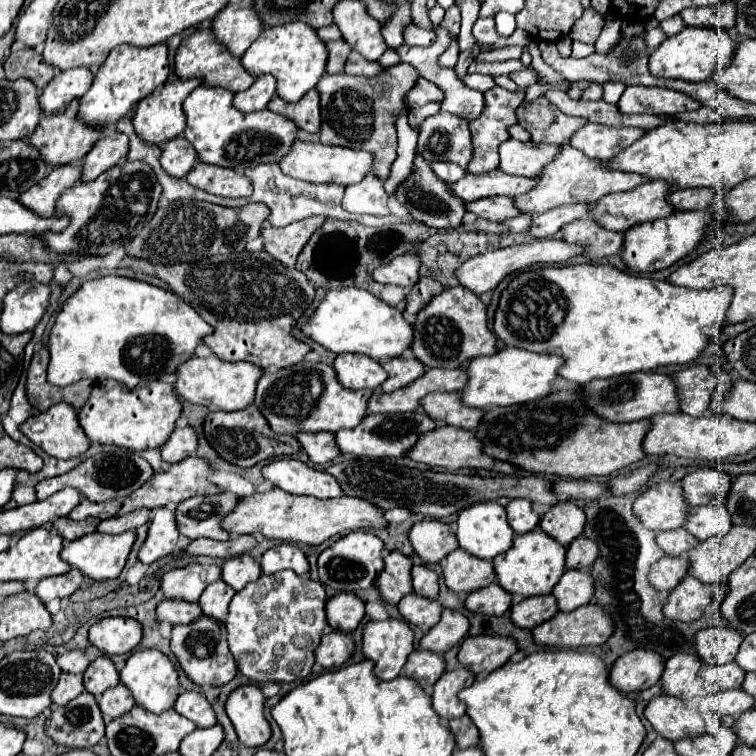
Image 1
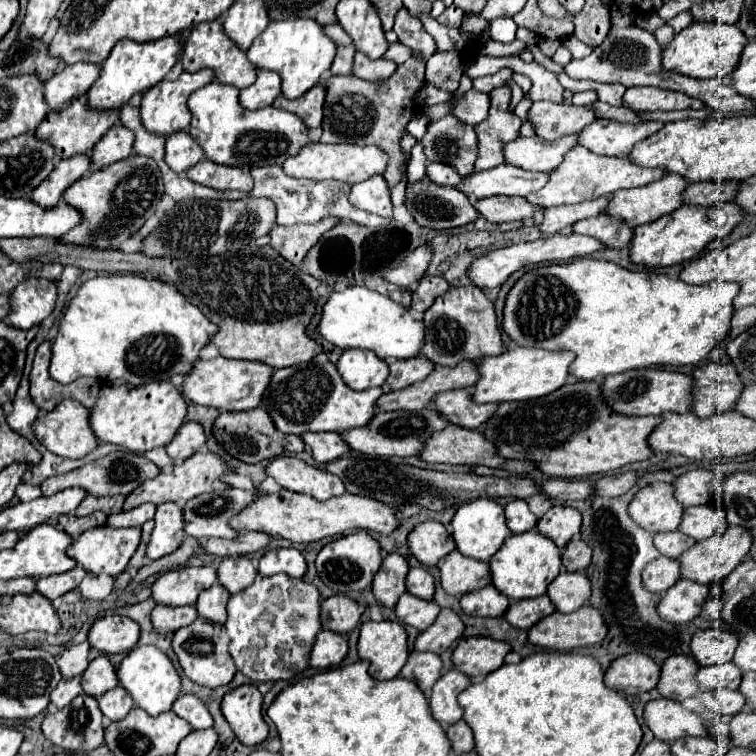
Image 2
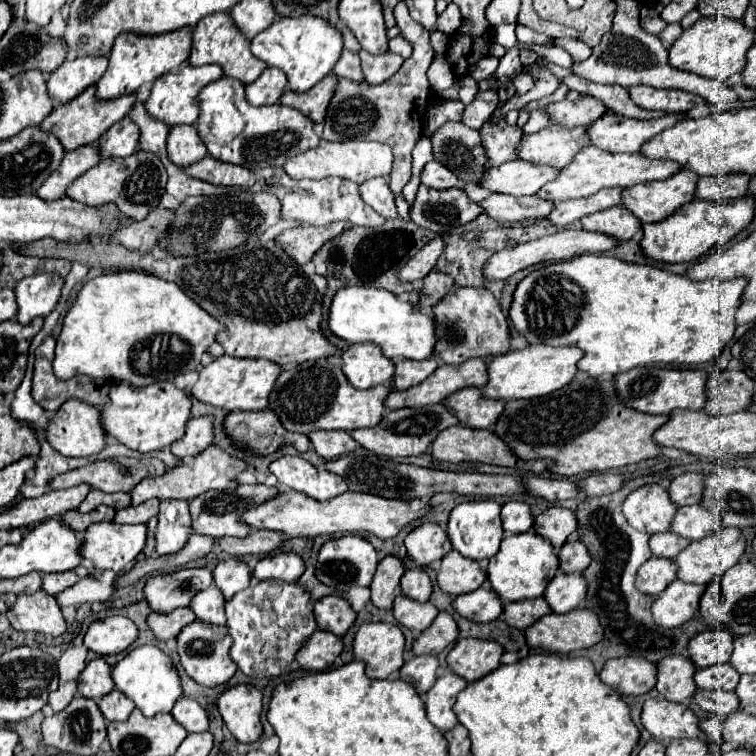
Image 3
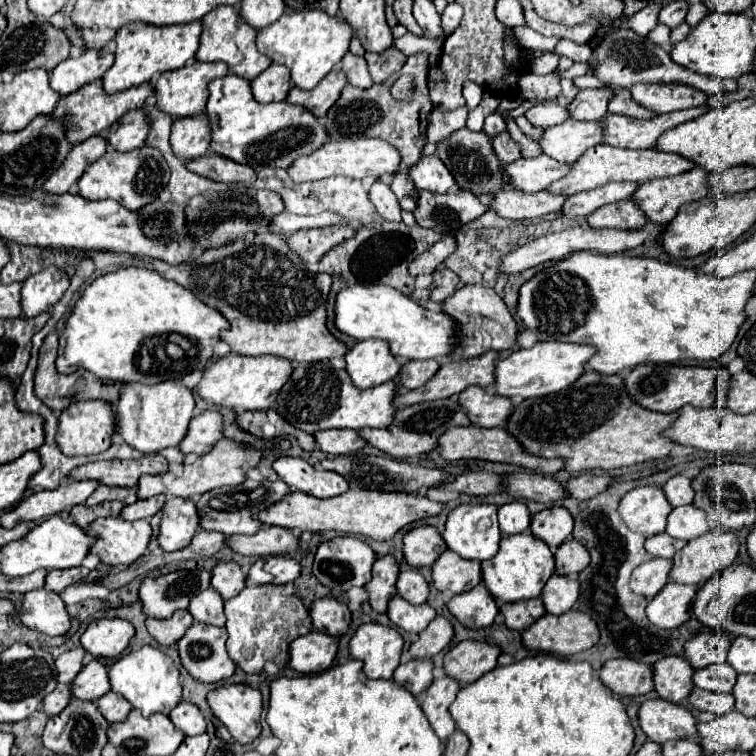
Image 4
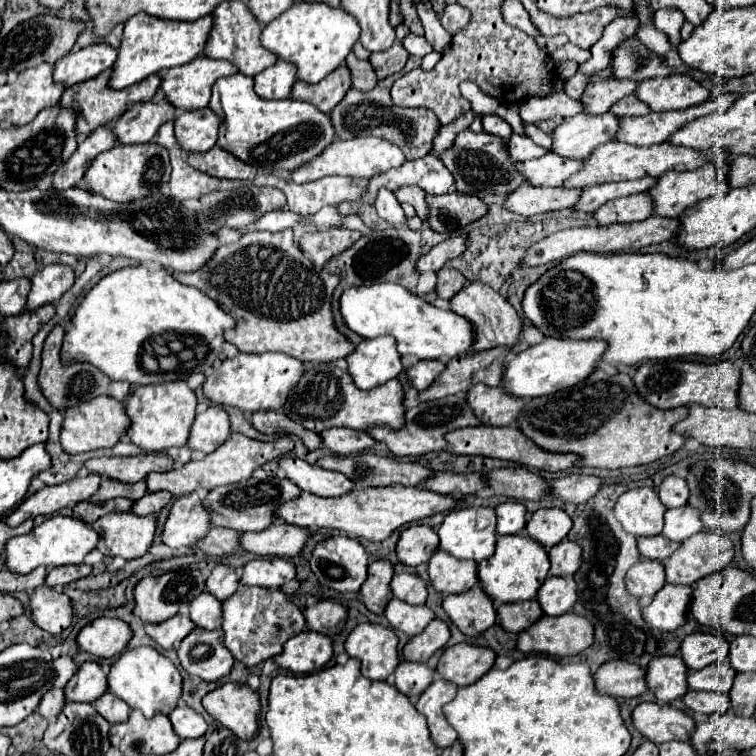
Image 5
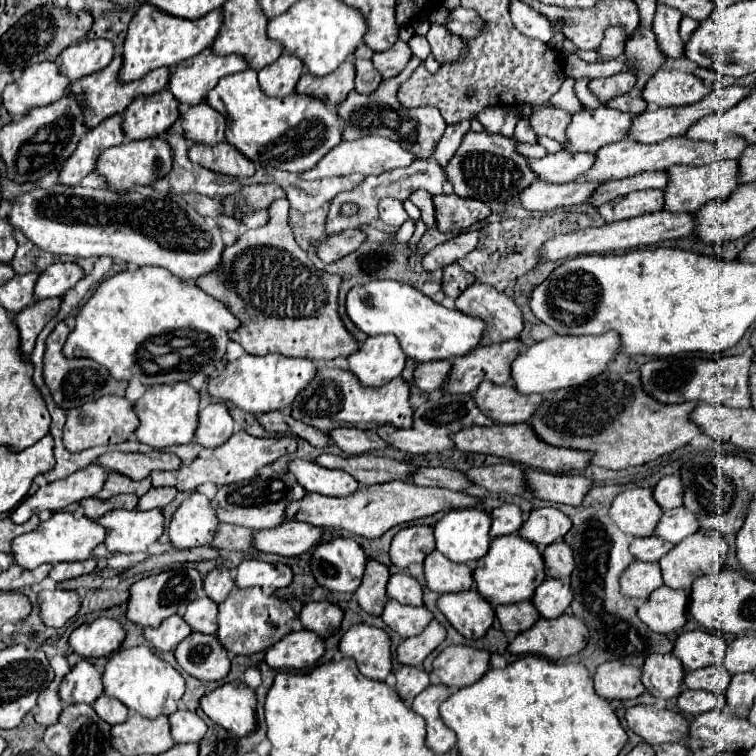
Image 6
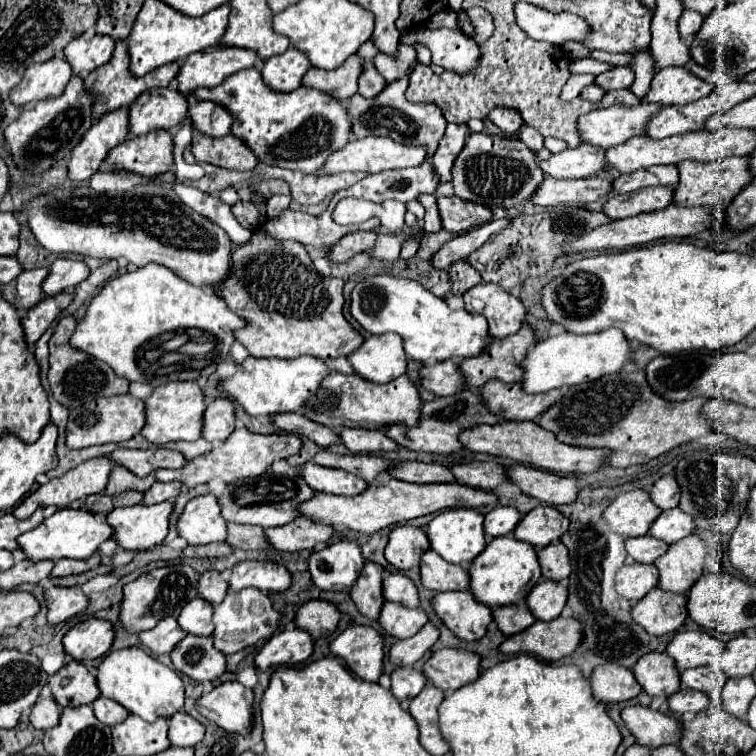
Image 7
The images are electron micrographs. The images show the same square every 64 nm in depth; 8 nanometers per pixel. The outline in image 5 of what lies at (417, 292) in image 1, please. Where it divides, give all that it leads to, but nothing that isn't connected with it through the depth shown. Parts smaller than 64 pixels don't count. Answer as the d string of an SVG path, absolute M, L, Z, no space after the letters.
M446 264L440 272L438 272L438 286L436 286L436 292L440 298L454 298L466 284L468 280L460 274L460 270L452 268L450 264Z

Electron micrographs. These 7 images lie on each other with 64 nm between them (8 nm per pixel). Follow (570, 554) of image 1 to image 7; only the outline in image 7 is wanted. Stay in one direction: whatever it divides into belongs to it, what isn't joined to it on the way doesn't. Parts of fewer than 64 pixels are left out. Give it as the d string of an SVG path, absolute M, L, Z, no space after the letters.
M552 542L538 552L542 576L546 580L564 580L570 574L568 548L562 542Z

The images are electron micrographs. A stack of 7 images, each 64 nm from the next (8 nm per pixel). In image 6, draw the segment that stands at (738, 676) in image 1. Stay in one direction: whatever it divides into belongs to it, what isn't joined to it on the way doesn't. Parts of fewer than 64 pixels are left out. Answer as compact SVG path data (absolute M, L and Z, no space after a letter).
M706 666L700 670L686 672L683 681L686 689L706 690L706 692L712 692L716 696L724 694L724 690L728 688L728 682L730 682L730 674L724 666L718 666L718 668Z

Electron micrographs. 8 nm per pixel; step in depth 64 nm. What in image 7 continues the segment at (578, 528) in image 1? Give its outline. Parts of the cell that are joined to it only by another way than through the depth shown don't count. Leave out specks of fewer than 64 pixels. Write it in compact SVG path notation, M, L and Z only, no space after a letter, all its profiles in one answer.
M538 506L530 510L514 528L512 536L532 544L536 550L558 540L568 530L568 518L552 506Z

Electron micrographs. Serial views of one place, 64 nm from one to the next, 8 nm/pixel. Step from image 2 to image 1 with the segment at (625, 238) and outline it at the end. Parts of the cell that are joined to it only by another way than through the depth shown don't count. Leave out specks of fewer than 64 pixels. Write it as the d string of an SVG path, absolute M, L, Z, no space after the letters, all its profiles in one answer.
M592 218L586 220L576 220L566 224L564 228L564 240L566 242L580 242L584 244L584 256L610 256L618 254L624 246L624 232L616 234L614 230L604 230L604 226L596 226Z

